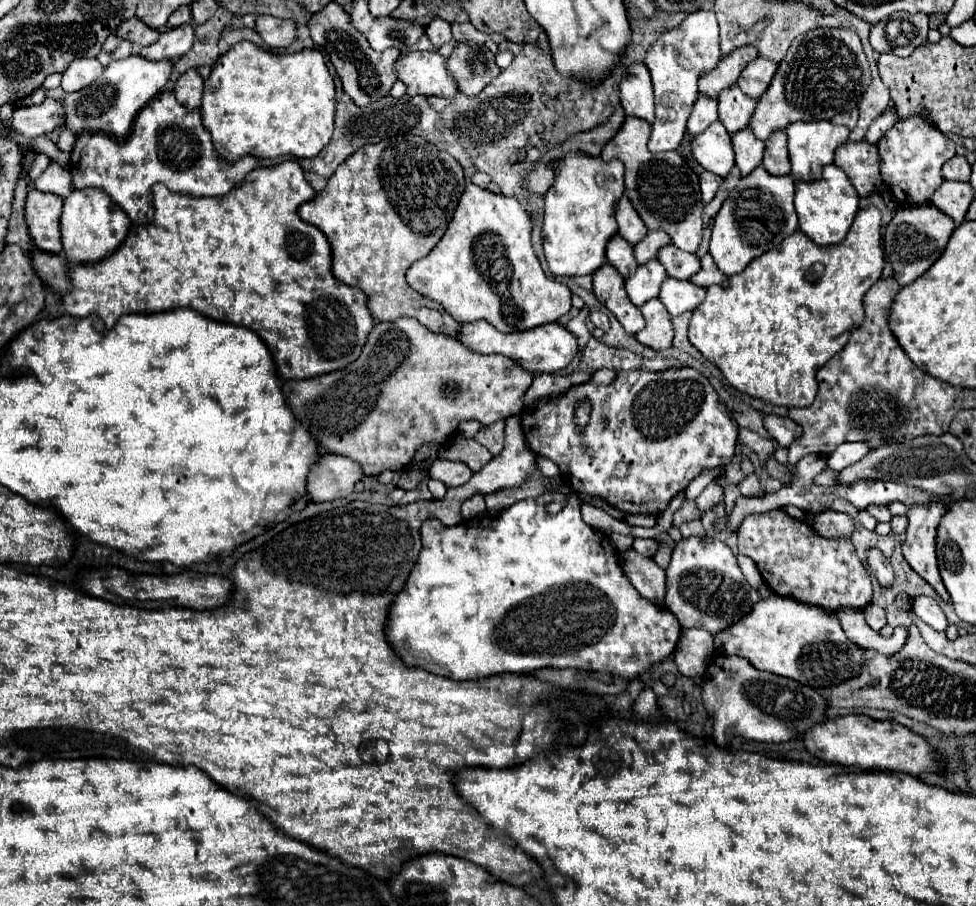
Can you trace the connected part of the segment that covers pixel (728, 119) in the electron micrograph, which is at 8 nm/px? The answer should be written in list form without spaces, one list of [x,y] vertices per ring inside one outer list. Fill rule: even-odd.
[[[736,84],[724,88],[722,96],[718,96],[718,116],[730,134],[746,128],[756,108],[756,100],[750,100]]]

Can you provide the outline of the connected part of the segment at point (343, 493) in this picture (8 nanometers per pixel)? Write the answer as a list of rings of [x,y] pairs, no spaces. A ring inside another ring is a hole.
[[[324,454],[308,476],[308,496],[312,502],[346,498],[354,492],[354,484],[364,476],[358,462],[336,454]]]

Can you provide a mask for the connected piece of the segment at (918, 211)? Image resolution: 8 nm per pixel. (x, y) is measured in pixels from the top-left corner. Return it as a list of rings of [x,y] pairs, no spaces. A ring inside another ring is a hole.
[[[922,204],[914,208],[900,208],[896,210],[890,224],[884,228],[884,252],[888,262],[894,268],[894,278],[900,286],[914,282],[922,276],[944,252],[950,234],[954,232],[956,224],[946,214],[942,214],[934,204]]]

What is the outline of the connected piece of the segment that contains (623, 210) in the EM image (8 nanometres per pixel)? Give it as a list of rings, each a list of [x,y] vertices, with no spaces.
[[[624,194],[618,202],[618,210],[616,210],[616,222],[618,222],[618,234],[622,238],[626,238],[630,244],[636,244],[638,240],[642,240],[646,236],[646,226],[642,224],[642,218],[634,212],[634,206],[630,204],[628,196]]]

